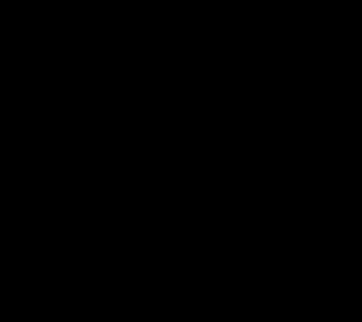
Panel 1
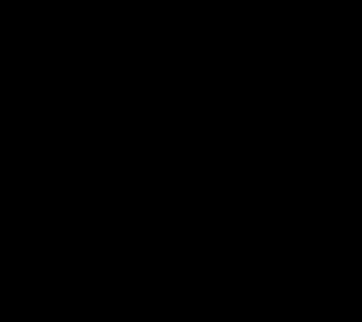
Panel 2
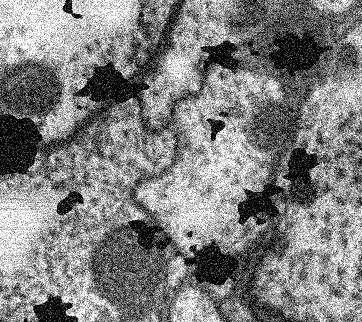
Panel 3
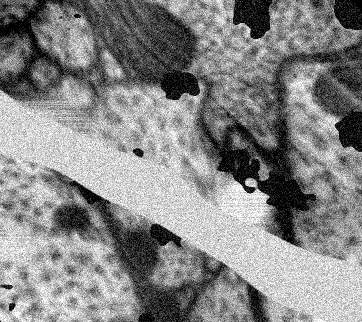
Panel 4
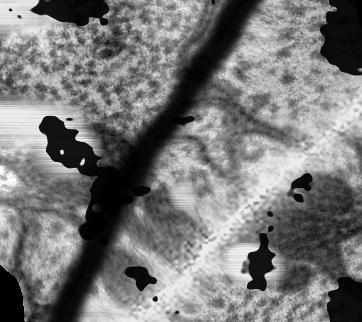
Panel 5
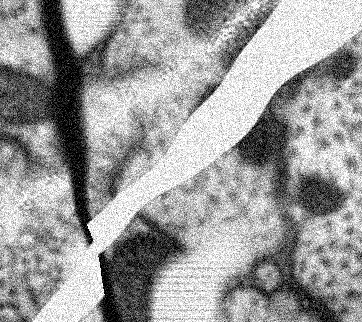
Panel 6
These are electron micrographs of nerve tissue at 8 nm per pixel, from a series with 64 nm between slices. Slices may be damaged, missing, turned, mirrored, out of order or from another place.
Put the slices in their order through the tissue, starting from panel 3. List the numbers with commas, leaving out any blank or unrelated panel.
3, 4, 5, 6

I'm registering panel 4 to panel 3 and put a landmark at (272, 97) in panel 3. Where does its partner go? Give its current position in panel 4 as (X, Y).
(154, 277)

